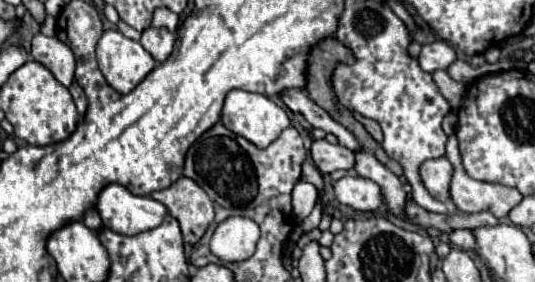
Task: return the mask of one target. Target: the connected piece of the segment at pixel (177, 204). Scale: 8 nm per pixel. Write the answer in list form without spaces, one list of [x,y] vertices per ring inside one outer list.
[[[189,177],[177,179],[177,183],[167,189],[153,191],[151,197],[163,203],[179,221],[185,243],[195,245],[213,221],[215,213],[209,195]]]

